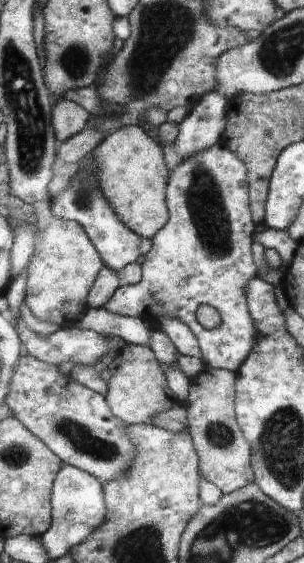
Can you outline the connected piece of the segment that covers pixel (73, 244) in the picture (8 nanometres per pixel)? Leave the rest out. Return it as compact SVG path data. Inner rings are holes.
M53 215L38 218L37 249L28 263L24 300L39 321L53 324L55 315L61 315L61 328L69 328L67 323L75 321L75 315L85 311L87 293L90 293L103 267L102 256L87 236L85 228L76 221Z

